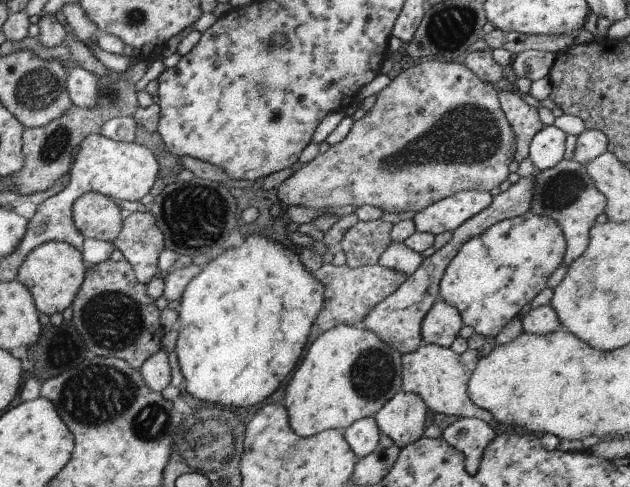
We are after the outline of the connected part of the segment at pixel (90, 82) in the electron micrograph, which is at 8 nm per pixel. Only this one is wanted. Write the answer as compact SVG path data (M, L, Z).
M68 69L68 77L64 82L70 101L76 107L90 109L98 105L101 87L98 78L84 69Z

